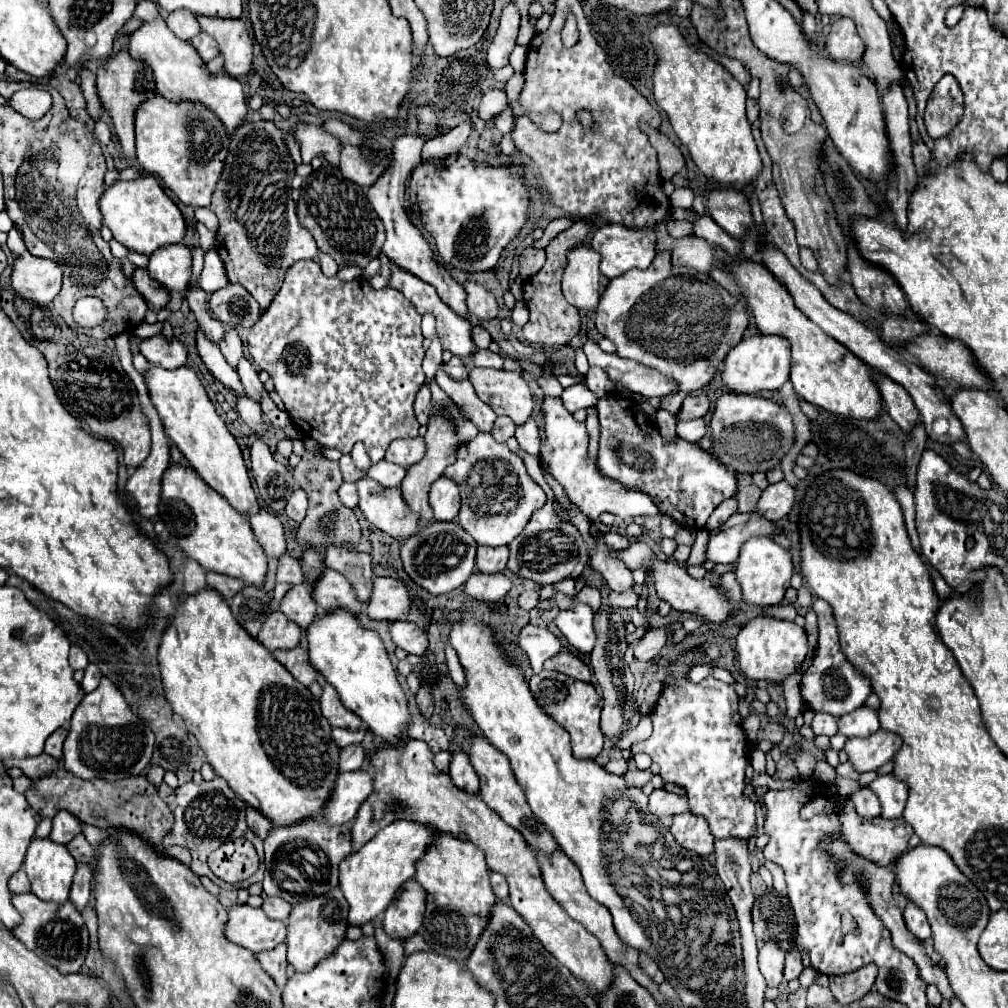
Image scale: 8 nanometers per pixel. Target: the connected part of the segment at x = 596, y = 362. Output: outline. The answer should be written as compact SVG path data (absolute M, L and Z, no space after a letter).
M593 340L585 342L583 352L587 354L591 366L599 366L609 374L619 396L629 398L631 394L641 394L651 398L673 392L673 382L665 382L657 370L649 370L633 360L619 358L617 354L607 354Z

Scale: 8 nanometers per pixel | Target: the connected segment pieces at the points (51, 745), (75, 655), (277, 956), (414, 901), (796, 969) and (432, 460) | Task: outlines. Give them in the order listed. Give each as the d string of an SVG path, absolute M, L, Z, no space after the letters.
M65 728L57 730L57 732L55 732L53 736L49 736L49 740L45 742L45 752L47 752L49 756L53 756L53 758L61 760L61 756L63 756L63 742L65 742L65 738L67 738L67 730L65 730Z
M71 646L71 652L69 652L69 664L73 670L85 670L89 660L87 660L87 654L79 648L79 646Z
M279 944L277 948L273 950L267 950L267 952L259 952L257 954L257 960L259 964L263 966L263 970L273 978L273 982L283 988L285 986L285 980L287 980L287 946L285 944Z
M415 880L405 882L403 890L397 892L397 898L385 910L383 928L395 940L409 940L421 928L425 912L425 890Z
M791 950L789 954L787 954L787 958L785 958L785 970L783 970L783 974L785 974L785 978L787 980L795 980L795 978L799 978L799 974L803 972L803 958L801 958L801 954L799 954L799 950Z
M437 416L433 422L429 422L427 426L427 434L425 434L425 446L427 446L427 452L425 456L413 466L407 470L407 476L405 476L405 482L401 484L401 494L405 498L405 504L409 506L411 512L415 512L419 516L419 526L427 526L431 520L433 520L433 510L429 508L429 502L427 502L427 494L429 494L429 488L431 484L443 474L443 470L455 462L455 452L457 452L457 446L461 444L461 440L457 438L455 430L453 430L453 424L445 418L445 416Z

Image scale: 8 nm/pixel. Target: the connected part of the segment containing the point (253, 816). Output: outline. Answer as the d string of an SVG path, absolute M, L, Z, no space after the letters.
M247 806L247 822L249 822L249 828L259 836L259 838L265 838L271 830L271 820L267 816L263 816L263 812L259 812L257 808L251 808Z

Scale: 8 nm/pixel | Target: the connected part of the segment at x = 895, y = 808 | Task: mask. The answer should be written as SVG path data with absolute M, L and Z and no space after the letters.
M881 776L875 778L869 788L877 794L879 802L881 802L881 818L885 820L895 820L903 816L905 810L905 802L907 802L907 786L895 778Z

